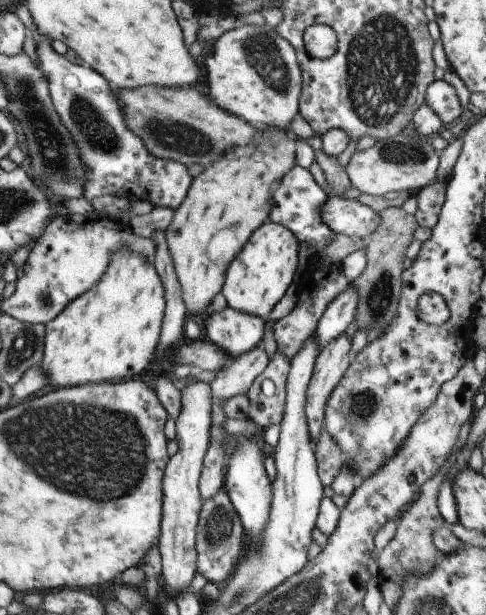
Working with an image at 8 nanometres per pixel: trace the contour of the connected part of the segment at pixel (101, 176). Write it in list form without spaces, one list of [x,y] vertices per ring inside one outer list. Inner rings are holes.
[[[45,36],[35,43],[35,55],[36,66],[47,81],[53,109],[77,145],[79,163],[87,177],[80,197],[91,201],[101,195],[115,195],[128,200],[143,199],[153,208],[175,209],[191,183],[186,165],[155,159],[147,153],[143,141],[127,129],[115,93],[93,68],[70,63],[53,51],[50,39]]]

